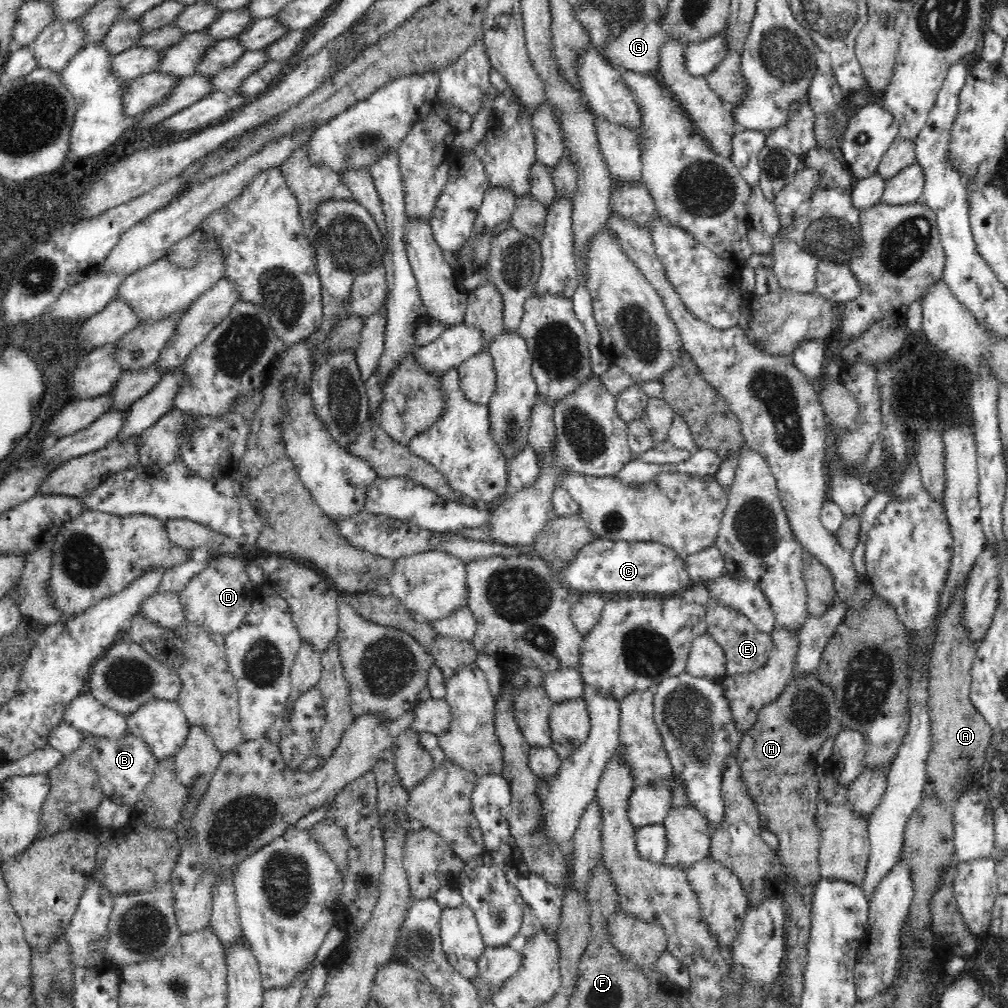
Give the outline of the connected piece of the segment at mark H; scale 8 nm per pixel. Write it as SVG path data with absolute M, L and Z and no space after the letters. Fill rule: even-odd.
M798 665L793 668L793 676L776 700L764 705L759 710L754 726L743 735L743 740L736 752L747 793L753 798L759 812L761 826L773 832L779 838L778 853L785 874L797 886L813 888L820 882L818 855L820 831L816 826L818 798L818 778L816 777L817 756L828 738L836 738L844 726L840 724L838 705L834 692L822 683L817 673L801 676Z

